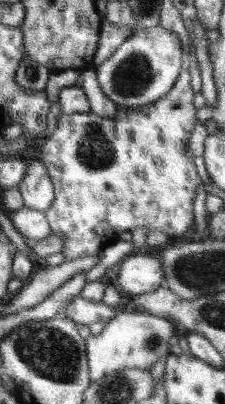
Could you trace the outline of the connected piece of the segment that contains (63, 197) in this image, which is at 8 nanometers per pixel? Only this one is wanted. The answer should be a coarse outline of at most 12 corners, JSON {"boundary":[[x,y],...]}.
{"boundary":[[185,66],[156,102],[40,141],[65,261],[195,225]]}

